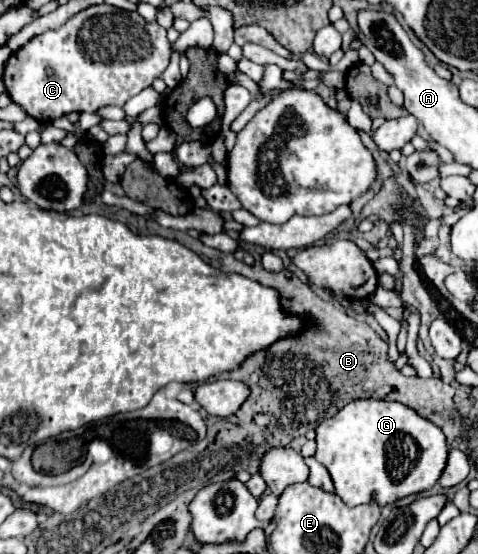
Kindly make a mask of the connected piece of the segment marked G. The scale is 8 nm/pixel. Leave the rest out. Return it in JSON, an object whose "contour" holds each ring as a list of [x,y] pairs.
{"contour":[[[353,400],[317,426],[315,458],[329,470],[337,496],[347,506],[377,502],[381,508],[411,494],[431,490],[447,466],[449,444],[443,430],[413,408],[387,400]]]}

